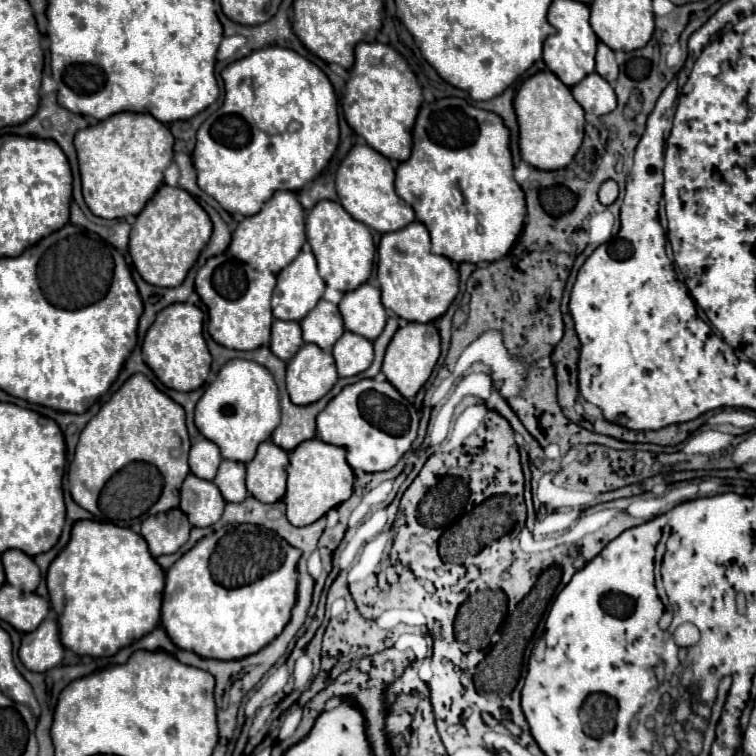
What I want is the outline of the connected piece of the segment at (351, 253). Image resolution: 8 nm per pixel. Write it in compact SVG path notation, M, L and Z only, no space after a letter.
M321 200L319 204L315 204L315 208L307 216L307 242L317 258L319 274L329 288L345 294L365 284L371 276L375 259L373 236L369 228L349 216L339 202Z

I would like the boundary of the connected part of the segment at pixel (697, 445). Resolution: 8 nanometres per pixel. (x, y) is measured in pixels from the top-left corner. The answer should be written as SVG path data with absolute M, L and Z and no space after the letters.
M707 430L707 432L701 432L693 438L689 438L685 442L683 452L685 454L713 454L713 452L725 450L731 444L731 440L733 440L733 436L729 436L729 434L723 434L717 430Z

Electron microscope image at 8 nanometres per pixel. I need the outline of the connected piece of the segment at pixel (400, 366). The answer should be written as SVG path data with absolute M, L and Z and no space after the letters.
M409 322L395 332L391 344L387 346L387 354L385 354L381 371L405 398L411 400L421 390L421 386L429 380L439 354L441 354L441 338L439 338L437 328L433 324Z

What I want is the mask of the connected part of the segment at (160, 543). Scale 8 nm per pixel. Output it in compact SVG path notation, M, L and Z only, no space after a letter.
M179 508L169 510L165 514L149 516L141 524L141 536L147 540L149 552L155 558L177 552L187 542L189 530L189 520Z

